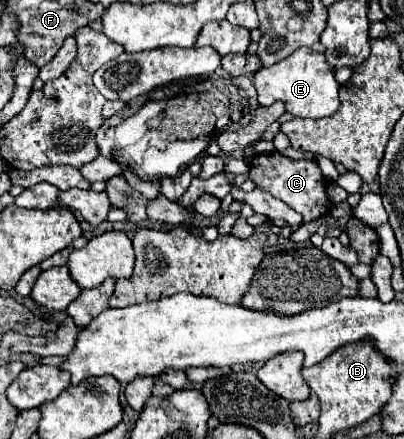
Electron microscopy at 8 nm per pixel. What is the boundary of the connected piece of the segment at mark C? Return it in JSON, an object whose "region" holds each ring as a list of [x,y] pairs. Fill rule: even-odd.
{"region":[[[280,153],[256,155],[250,163],[250,179],[256,181],[256,187],[268,191],[270,195],[282,199],[288,207],[302,215],[302,225],[326,217],[332,211],[332,203],[326,197],[326,179],[316,161],[294,161]]]}

